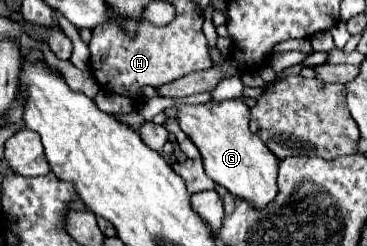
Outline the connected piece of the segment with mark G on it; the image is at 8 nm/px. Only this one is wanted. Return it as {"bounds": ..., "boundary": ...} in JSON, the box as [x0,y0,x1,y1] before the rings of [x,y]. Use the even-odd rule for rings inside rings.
{"bounds":[175,99,279,207],"boundary":[[[243,99],[215,101],[207,103],[175,105],[181,131],[195,143],[203,157],[203,165],[207,175],[229,189],[233,195],[257,205],[265,207],[277,195],[277,165],[279,159],[265,147],[265,143],[249,131],[249,107]]]}

